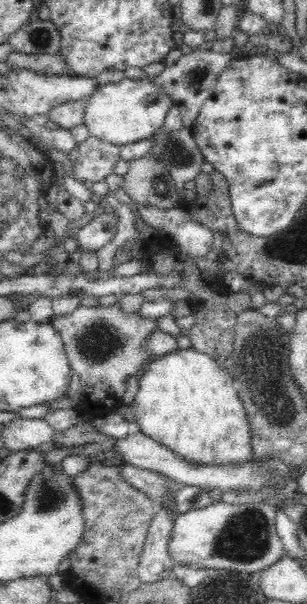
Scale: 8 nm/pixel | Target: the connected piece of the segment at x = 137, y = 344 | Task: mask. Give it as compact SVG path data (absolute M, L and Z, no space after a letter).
M119 303L106 307L79 305L71 314L61 317L53 317L50 322L61 335L67 359L71 367L71 382L66 395L73 398L75 406L79 411L89 416L105 416L121 406L123 394L125 394L125 384L127 376L137 374L139 368L147 364L147 360L152 355L145 350L145 338L157 330L154 318L143 318L135 313L125 313Z

